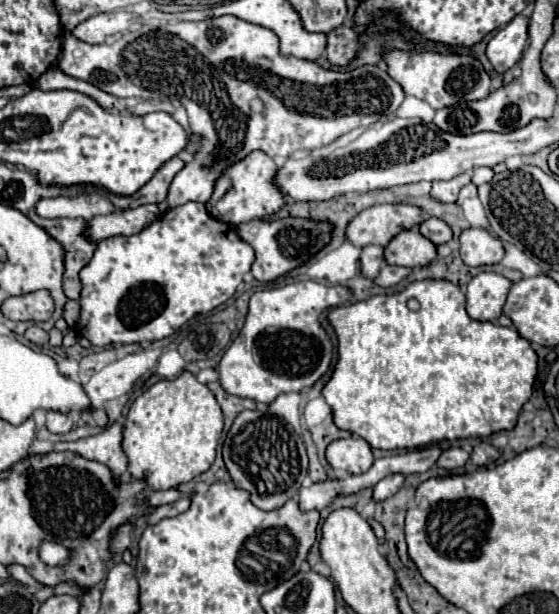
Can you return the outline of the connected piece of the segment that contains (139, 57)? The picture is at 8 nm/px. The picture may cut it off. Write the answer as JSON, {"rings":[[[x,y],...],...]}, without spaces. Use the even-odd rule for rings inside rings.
{"rings":[[[235,16],[209,18],[203,22],[155,22],[151,26],[143,26],[137,32],[121,36],[111,46],[81,44],[79,40],[73,40],[71,34],[67,34],[63,42],[63,52],[59,56],[59,68],[65,74],[81,78],[117,98],[137,96],[143,100],[159,102],[177,98],[185,106],[189,114],[191,140],[199,142],[201,150],[195,154],[195,160],[185,164],[185,168],[173,178],[169,194],[159,206],[161,212],[185,202],[205,204],[211,198],[213,184],[221,176],[221,172],[253,150],[263,150],[271,158],[289,158],[299,150],[327,146],[355,128],[367,128],[375,124],[387,112],[389,116],[395,114],[405,98],[403,88],[381,66],[361,66],[351,72],[323,70],[315,62],[297,60],[295,56],[281,54],[279,40],[271,30],[257,28],[257,24],[237,20]],[[255,98],[263,102],[263,112],[259,114],[255,114],[249,106],[249,102]]]}

